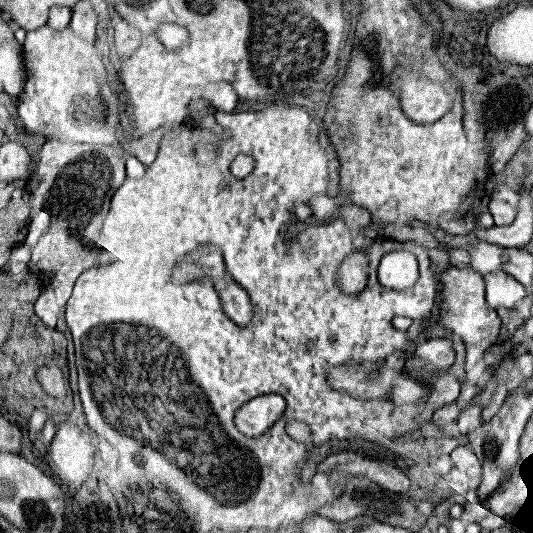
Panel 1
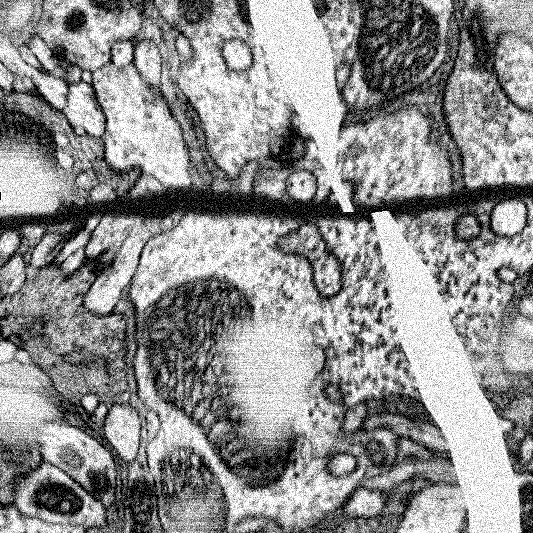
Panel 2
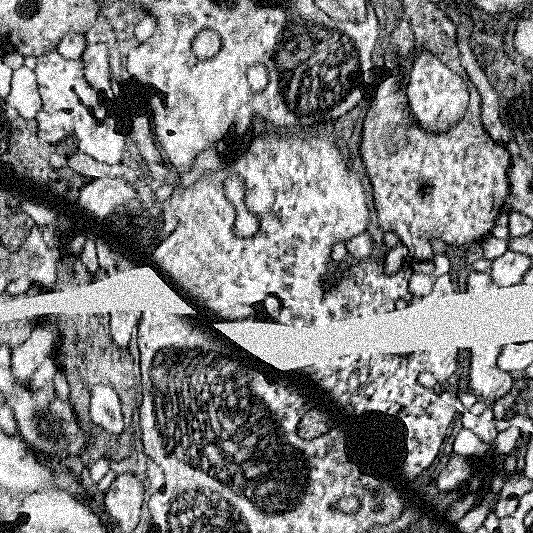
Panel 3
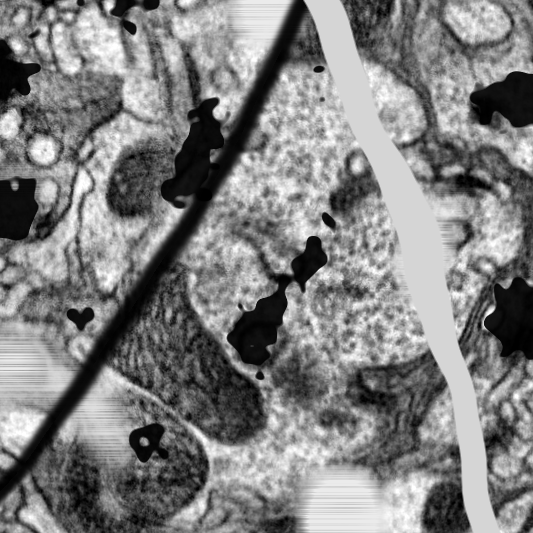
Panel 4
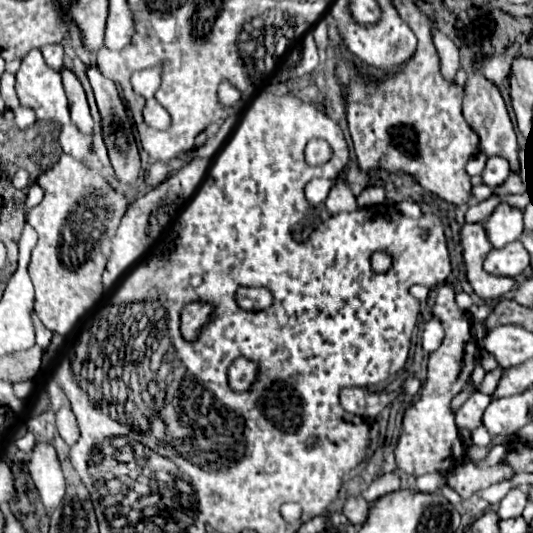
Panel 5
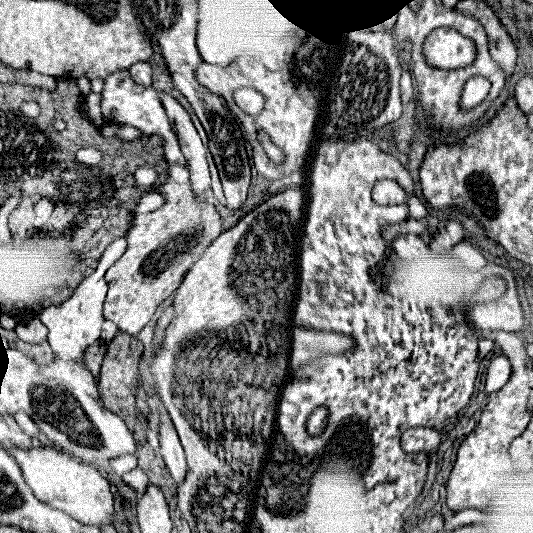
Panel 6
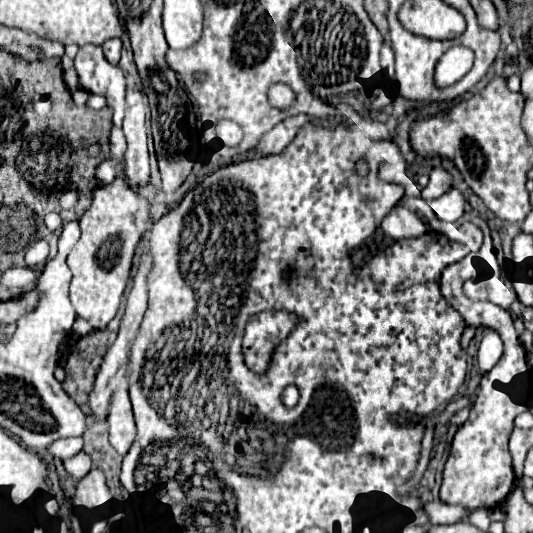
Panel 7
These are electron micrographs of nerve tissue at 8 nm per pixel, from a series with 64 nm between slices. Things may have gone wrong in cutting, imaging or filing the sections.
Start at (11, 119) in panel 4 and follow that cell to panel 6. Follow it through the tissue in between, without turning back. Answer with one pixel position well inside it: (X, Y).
(43, 208)

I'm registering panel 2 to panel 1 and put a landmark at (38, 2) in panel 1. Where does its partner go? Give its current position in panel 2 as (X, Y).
(100, 41)

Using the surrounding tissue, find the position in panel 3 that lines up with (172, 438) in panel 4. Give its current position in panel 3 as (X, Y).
(222, 517)

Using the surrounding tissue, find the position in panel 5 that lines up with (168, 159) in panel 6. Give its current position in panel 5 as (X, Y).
(58, 143)

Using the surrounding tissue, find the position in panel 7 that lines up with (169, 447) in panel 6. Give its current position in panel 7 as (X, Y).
(120, 424)

